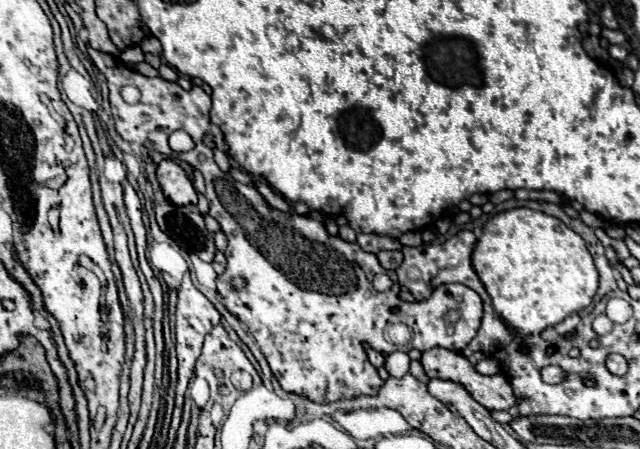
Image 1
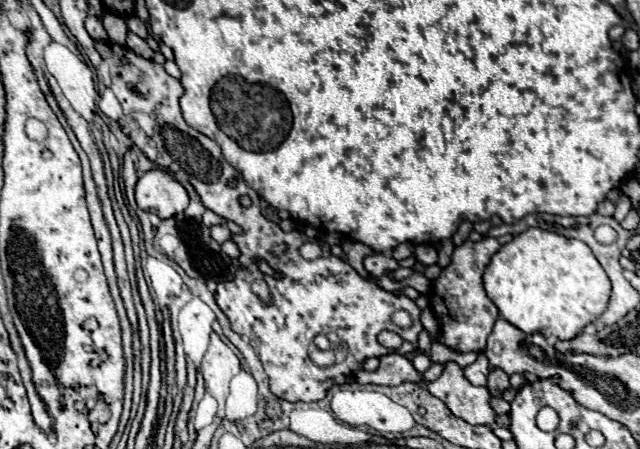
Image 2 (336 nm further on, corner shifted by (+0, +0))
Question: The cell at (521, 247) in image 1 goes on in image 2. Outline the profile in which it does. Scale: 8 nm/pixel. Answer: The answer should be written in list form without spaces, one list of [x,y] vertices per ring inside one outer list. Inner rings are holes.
[[[530,227],[524,233],[514,235],[512,241],[504,243],[494,253],[482,281],[490,301],[498,307],[500,317],[504,317],[524,333],[540,331],[544,337],[554,335],[558,339],[572,339],[584,329],[584,325],[594,323],[606,309],[610,297],[610,279],[592,251],[584,247],[584,243],[580,243],[578,239],[566,239],[556,231],[544,231],[536,227]]]

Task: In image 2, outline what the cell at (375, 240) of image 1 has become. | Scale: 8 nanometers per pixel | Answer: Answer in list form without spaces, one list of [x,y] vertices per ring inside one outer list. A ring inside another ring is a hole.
[[[372,253],[364,259],[364,267],[374,277],[382,277],[382,275],[392,275],[398,269],[398,261],[384,253]]]

